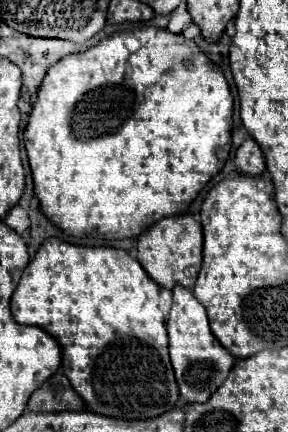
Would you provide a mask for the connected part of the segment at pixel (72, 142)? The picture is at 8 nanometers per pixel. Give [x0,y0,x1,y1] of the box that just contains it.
[24,25,232,239]

